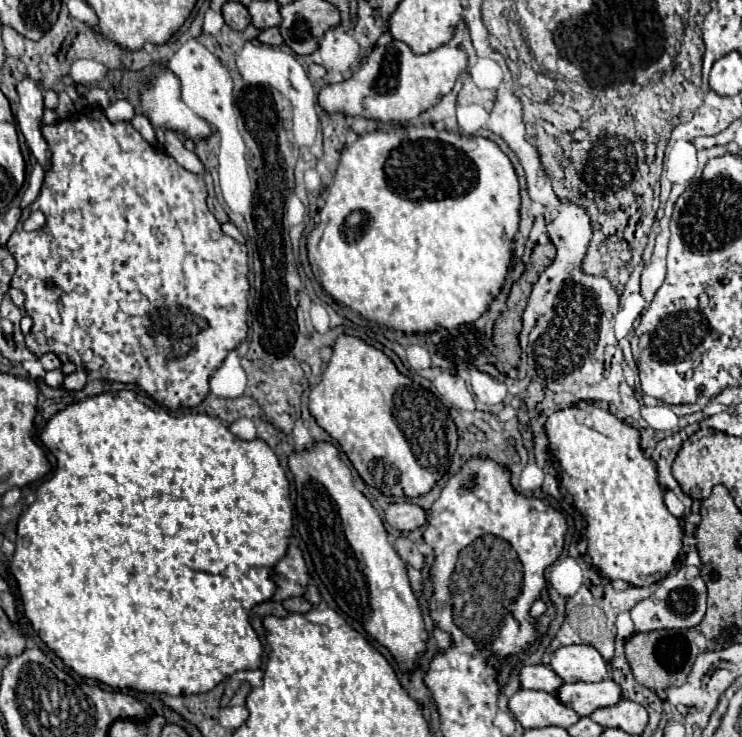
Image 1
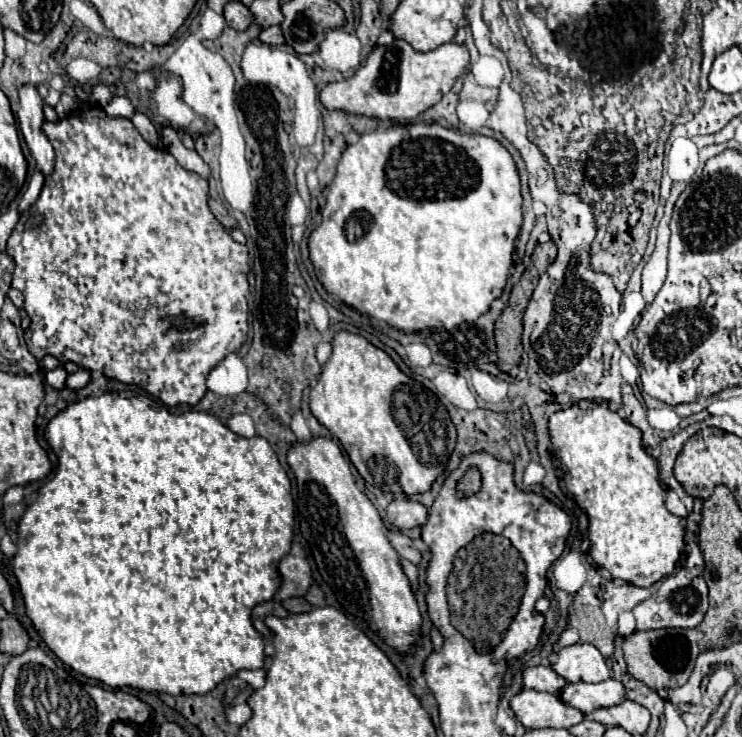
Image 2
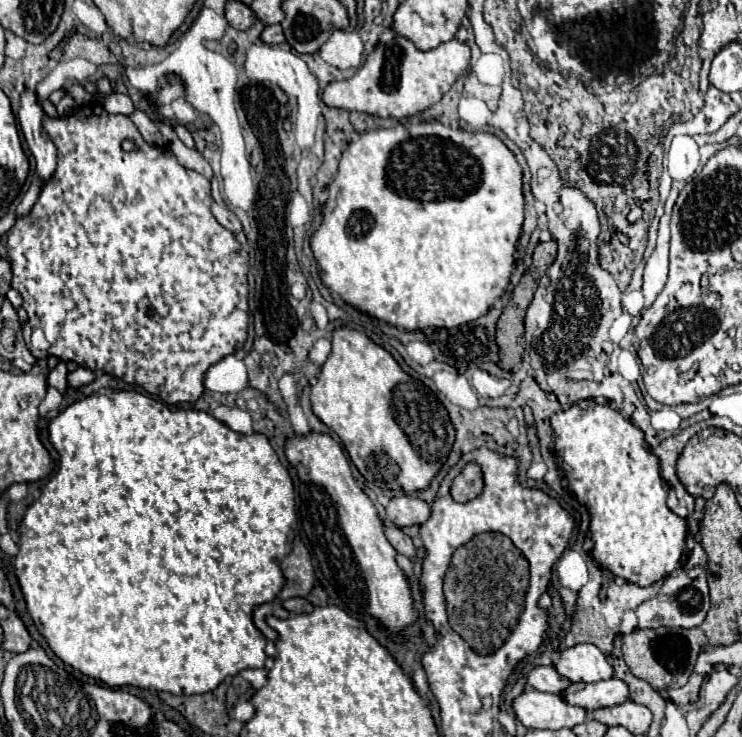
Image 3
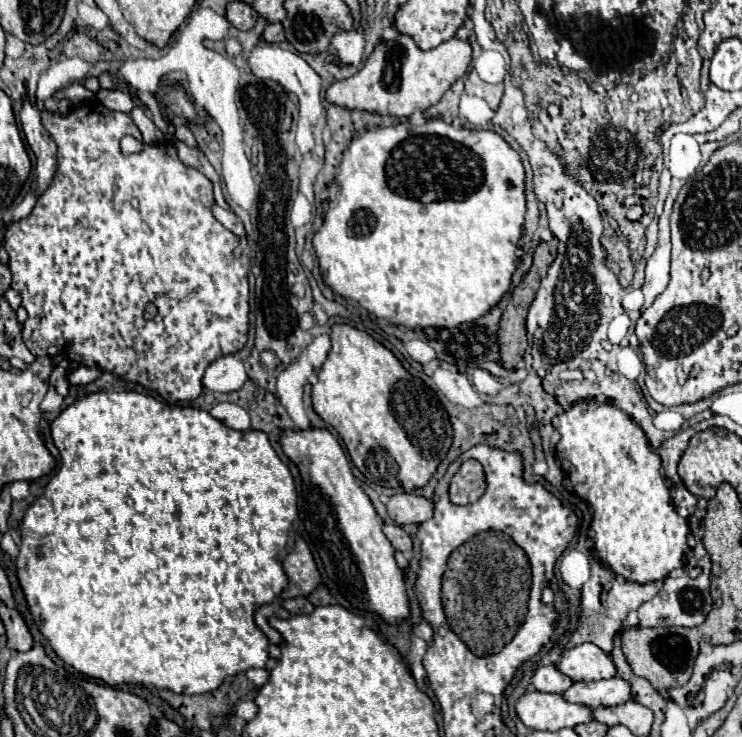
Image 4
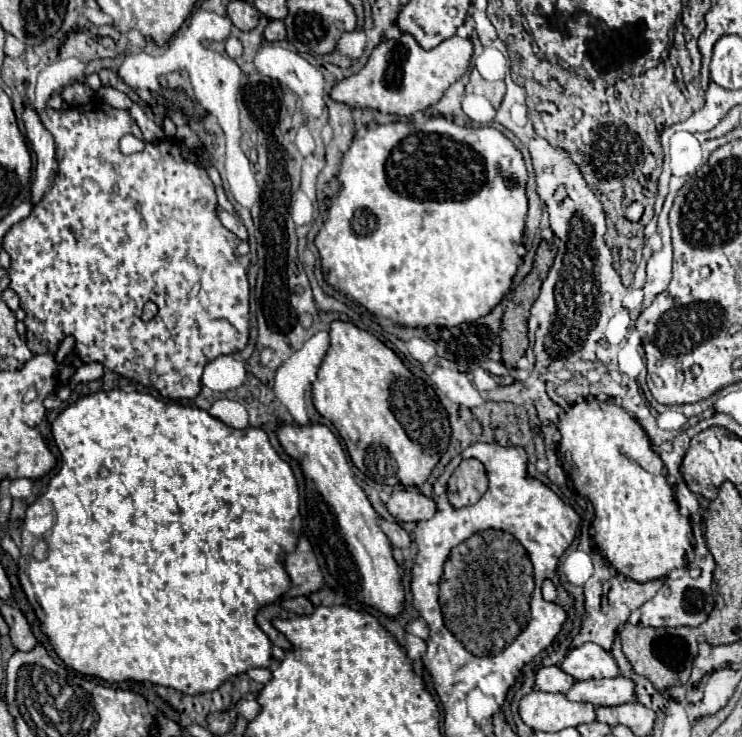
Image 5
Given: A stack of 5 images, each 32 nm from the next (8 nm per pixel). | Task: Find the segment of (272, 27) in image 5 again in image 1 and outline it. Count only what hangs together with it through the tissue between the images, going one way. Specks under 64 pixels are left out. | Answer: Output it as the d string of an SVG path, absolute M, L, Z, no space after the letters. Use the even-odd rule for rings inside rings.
M266 28L266 30L262 30L260 32L260 36L258 36L258 42L262 42L262 44L268 44L268 46L280 46L284 40L282 40L282 36L280 36L280 32L278 32L278 28Z

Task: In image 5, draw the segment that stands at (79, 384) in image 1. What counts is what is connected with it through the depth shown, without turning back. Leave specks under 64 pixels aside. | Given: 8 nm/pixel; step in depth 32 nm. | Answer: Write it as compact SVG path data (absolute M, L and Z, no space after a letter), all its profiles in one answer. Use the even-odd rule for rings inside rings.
M88 364L88 366L80 366L80 368L78 368L78 370L72 374L70 382L76 382L76 384L86 384L86 382L98 380L98 378L102 376L102 372L104 372L104 368L102 368L100 364Z

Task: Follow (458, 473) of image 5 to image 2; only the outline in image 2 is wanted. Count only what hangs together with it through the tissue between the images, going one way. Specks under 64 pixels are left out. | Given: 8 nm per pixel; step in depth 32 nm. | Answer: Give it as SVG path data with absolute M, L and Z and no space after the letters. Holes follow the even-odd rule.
M468 470L466 476L458 482L458 496L466 496L466 494L474 494L480 488L480 476L478 470Z

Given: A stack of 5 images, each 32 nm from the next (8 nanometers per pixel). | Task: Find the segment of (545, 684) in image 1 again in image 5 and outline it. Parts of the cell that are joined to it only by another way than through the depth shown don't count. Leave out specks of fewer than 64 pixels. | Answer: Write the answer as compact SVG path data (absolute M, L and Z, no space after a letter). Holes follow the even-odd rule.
M546 666L536 672L534 686L542 692L568 692L574 684L572 676L566 676L558 666Z

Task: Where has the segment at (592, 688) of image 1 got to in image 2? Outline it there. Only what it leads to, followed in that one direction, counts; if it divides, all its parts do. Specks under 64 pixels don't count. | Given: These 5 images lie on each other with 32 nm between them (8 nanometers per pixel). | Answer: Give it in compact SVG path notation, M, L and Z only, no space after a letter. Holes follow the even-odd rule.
M614 678L598 684L576 682L576 684L566 684L560 692L560 698L564 704L580 710L582 714L590 714L596 708L620 704L624 700L624 686Z

